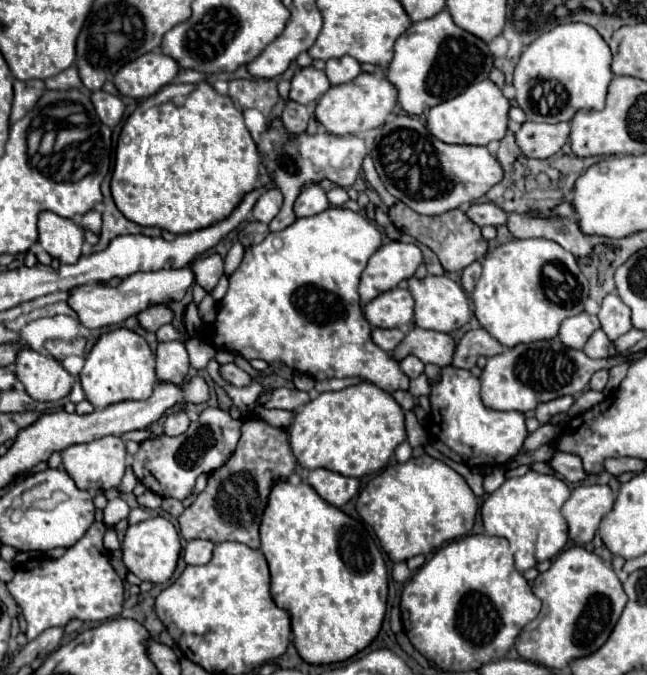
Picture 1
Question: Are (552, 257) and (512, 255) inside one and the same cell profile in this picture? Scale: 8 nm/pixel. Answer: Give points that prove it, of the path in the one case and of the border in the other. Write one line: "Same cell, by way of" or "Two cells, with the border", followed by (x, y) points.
Same cell, by way of (532, 252)

